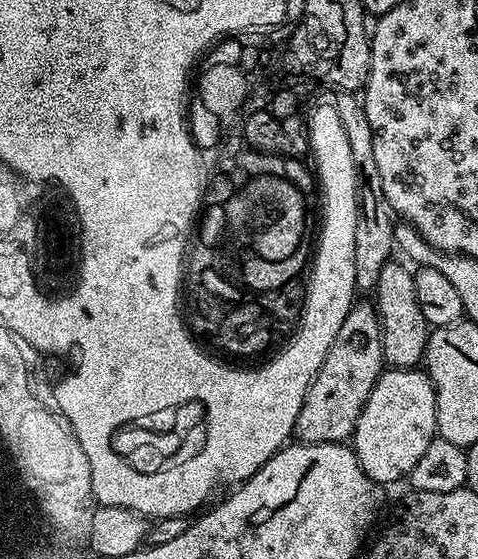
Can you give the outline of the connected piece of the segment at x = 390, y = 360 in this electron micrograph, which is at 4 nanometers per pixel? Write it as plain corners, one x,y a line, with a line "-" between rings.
397,259
389,260
379,271
379,283
375,290
377,314
381,317
384,364
394,369
412,369
420,366
431,332
427,319
423,319
423,311
419,311
419,299
415,299
413,273
410,266
405,265
400,265

